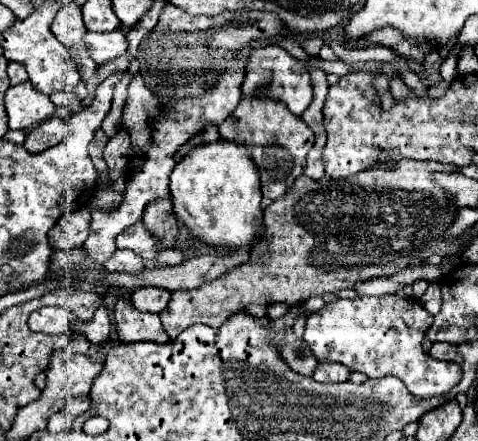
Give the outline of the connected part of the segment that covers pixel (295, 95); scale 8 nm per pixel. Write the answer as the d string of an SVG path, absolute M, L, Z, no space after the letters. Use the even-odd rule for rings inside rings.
M268 45L268 47L250 51L246 79L242 83L242 93L244 95L266 95L272 99L280 99L288 105L288 109L294 115L302 115L304 109L312 101L312 85L310 85L310 75L304 69L304 61L292 57L288 51L284 51L276 45Z

